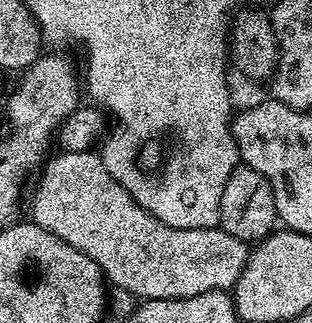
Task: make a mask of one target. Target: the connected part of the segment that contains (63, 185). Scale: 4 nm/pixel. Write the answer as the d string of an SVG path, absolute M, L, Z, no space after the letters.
M58 152L56 155L50 156L44 162L43 168L40 170L41 178L37 181L37 186L33 189L33 198L28 198L27 213L31 216L32 224L43 227L43 231L51 231L51 235L55 235L59 239L63 239L63 243L71 243L71 247L75 247L79 251L83 251L83 255L87 255L101 268L105 274L105 280L113 289L121 289L125 293L129 293L134 299L141 301L154 301L155 299L187 299L191 295L203 295L207 291L215 291L223 289L232 290L237 284L239 275L243 271L243 267L249 258L250 246L244 241L235 239L235 235L227 235L227 231L223 231L220 227L211 229L180 229L179 227L167 227L167 223L163 223L159 219L155 219L155 215L151 215L143 207L139 207L139 203L135 203L135 199L128 193L119 182L106 171L101 165L100 156L96 152L88 153L63 153Z

